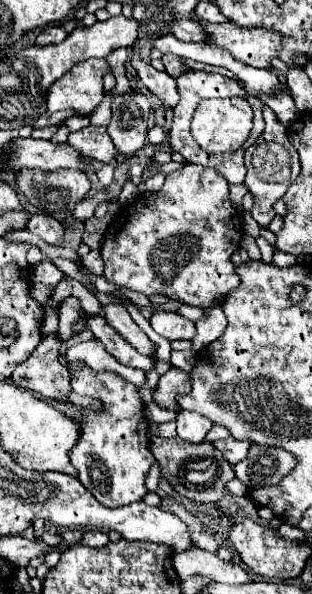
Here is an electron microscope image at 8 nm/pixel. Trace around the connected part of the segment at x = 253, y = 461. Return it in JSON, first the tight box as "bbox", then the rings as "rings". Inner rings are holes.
{"bbox":[234,446,296,488],"rings":[[[250,446],[248,458],[234,468],[234,474],[248,488],[262,488],[280,482],[280,478],[284,478],[284,474],[288,474],[294,466],[296,458],[292,458],[286,450]]]}

